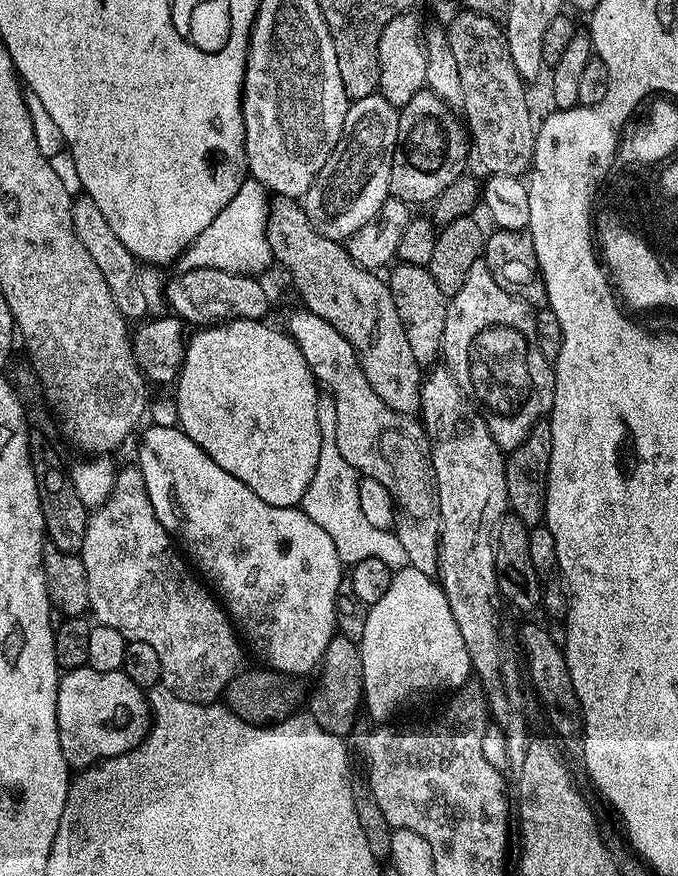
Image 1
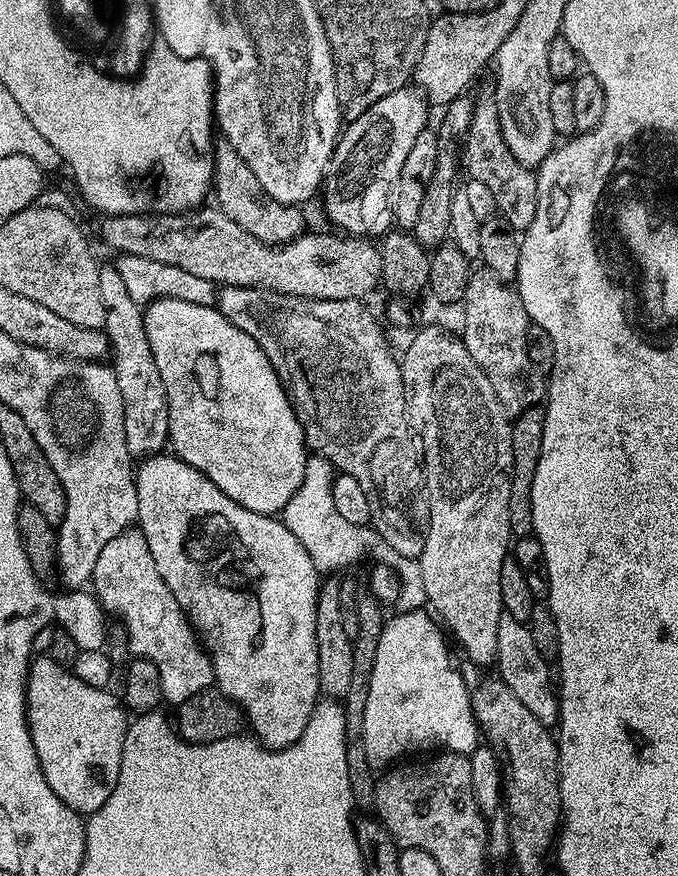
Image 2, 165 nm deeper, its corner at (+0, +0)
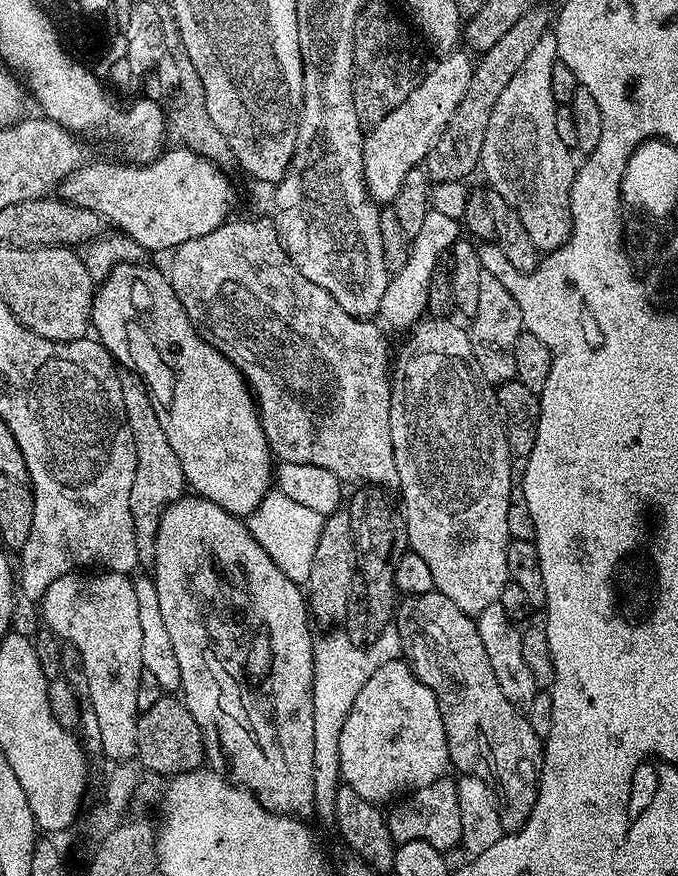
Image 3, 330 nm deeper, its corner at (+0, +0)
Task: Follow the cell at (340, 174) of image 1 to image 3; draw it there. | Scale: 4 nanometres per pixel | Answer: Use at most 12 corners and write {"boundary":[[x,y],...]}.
{"boundary":[[449,51],[367,129],[366,190],[391,205],[425,163],[474,67]]}

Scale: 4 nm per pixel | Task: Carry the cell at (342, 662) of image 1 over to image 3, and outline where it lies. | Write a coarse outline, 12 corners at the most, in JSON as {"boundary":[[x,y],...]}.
{"boundary":[[347,510],[324,517],[306,603],[324,626],[346,618],[357,576]]}

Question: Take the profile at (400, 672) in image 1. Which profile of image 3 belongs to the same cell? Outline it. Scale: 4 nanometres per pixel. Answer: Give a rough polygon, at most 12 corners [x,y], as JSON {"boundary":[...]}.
{"boundary":[[378,666],[338,734],[341,781],[380,806],[449,768],[430,686]]}

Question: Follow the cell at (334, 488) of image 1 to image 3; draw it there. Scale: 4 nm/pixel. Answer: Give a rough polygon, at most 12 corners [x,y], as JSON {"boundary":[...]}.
{"boundary":[[270,490],[246,517],[258,546],[307,585],[324,517]]}

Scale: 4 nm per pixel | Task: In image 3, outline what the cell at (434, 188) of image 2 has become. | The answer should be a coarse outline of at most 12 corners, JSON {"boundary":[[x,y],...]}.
{"boundary":[[526,10],[475,61],[427,154],[429,181],[479,169],[490,114],[553,13]]}

